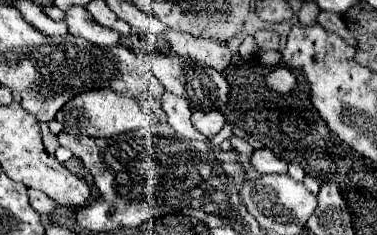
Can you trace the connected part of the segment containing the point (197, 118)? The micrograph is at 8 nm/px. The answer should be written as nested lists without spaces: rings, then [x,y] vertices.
[[[194,110],[190,120],[192,120],[194,128],[196,128],[200,134],[204,134],[206,138],[214,138],[214,136],[222,130],[222,126],[226,124],[226,120],[224,120],[224,116],[222,116],[220,110],[212,110],[212,112]]]

